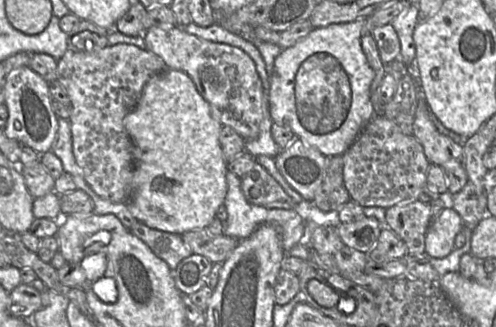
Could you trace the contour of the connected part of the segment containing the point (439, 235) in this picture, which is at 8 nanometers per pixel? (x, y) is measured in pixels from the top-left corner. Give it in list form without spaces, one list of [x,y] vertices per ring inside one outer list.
[[[444,209],[426,232],[425,255],[432,258],[448,256],[455,248],[456,235],[464,228],[460,216],[453,209]]]

